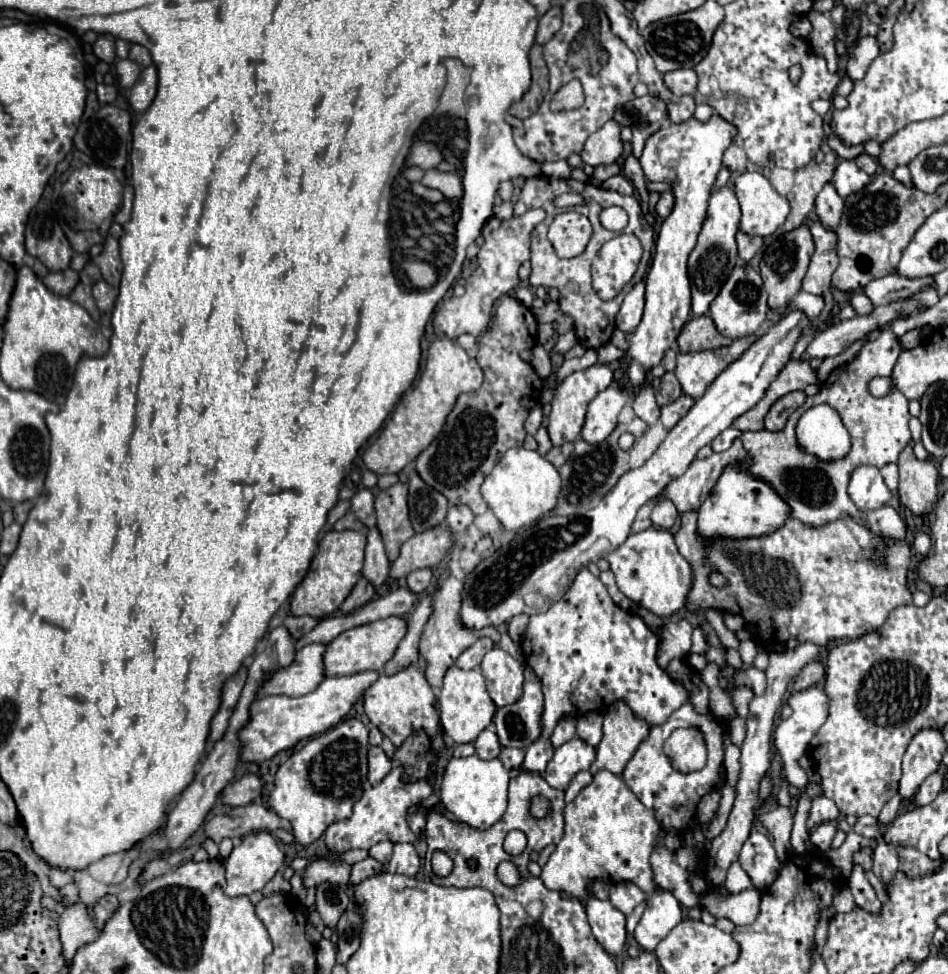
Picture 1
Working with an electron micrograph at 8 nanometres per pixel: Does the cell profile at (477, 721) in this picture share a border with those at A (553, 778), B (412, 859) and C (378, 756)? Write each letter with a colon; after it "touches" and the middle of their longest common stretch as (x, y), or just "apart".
A: apart
B: apart
C: apart

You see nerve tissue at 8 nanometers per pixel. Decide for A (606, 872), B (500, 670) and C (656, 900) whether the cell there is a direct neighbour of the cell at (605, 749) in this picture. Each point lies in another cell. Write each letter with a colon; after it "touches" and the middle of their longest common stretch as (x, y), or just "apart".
A: touches (609, 771)
B: apart
C: apart

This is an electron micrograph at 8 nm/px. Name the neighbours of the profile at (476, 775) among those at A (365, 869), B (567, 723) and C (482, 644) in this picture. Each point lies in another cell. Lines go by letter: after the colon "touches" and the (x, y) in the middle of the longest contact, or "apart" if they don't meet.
A: apart
B: apart
C: apart

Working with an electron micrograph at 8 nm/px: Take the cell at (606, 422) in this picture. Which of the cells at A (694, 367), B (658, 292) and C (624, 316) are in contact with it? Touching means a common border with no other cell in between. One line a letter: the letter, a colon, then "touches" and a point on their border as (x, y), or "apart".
A: apart
B: touches (625, 389)
C: apart

